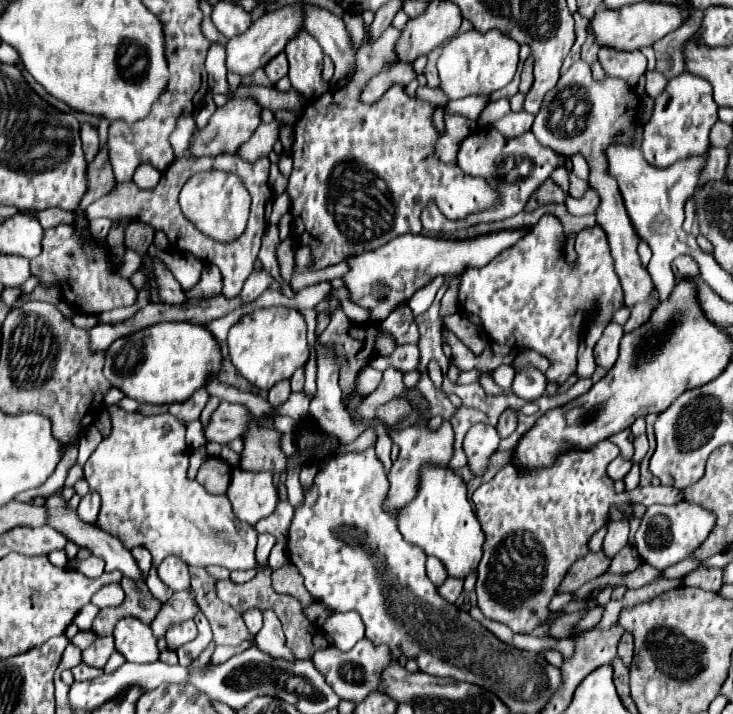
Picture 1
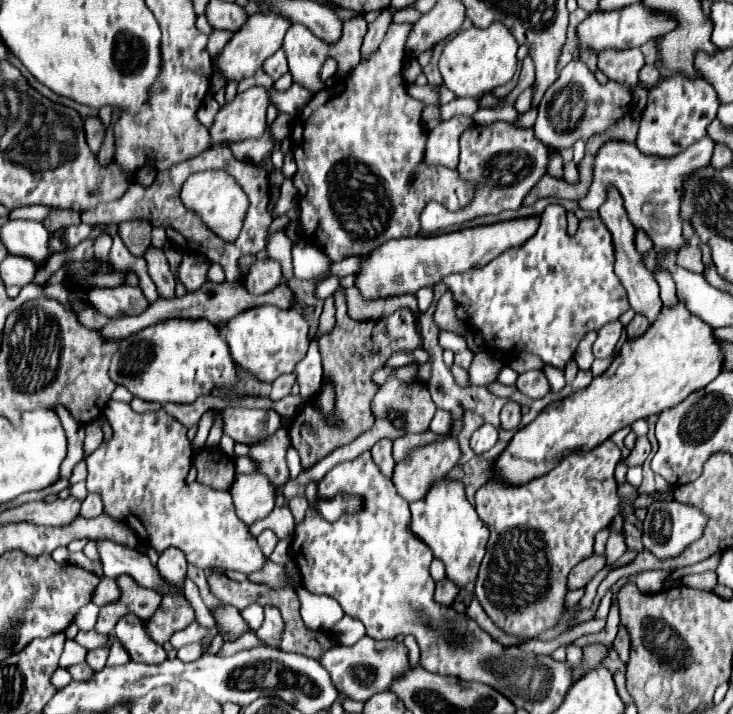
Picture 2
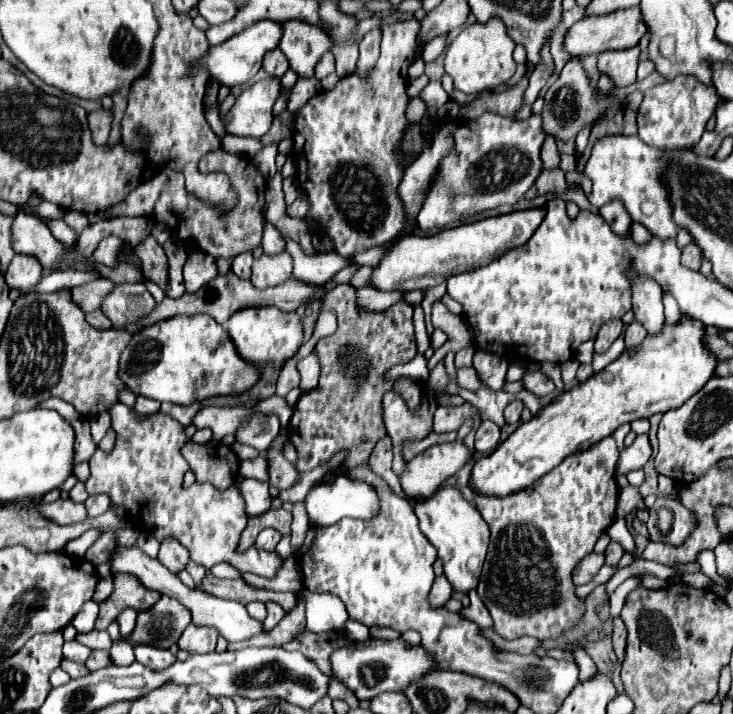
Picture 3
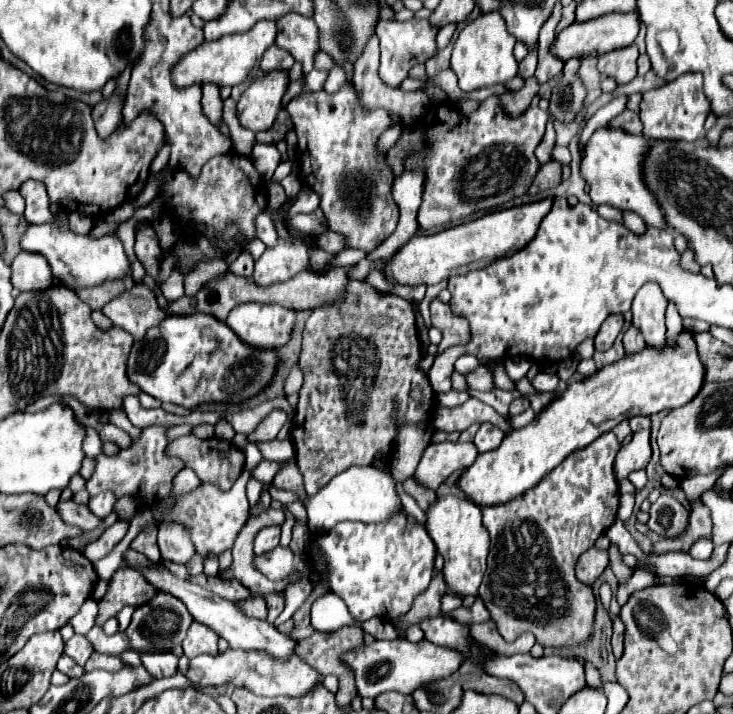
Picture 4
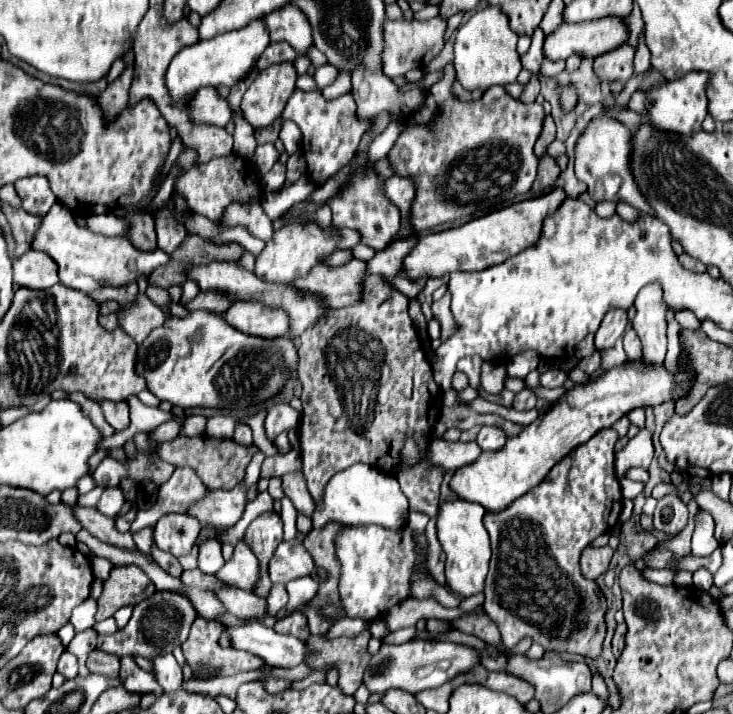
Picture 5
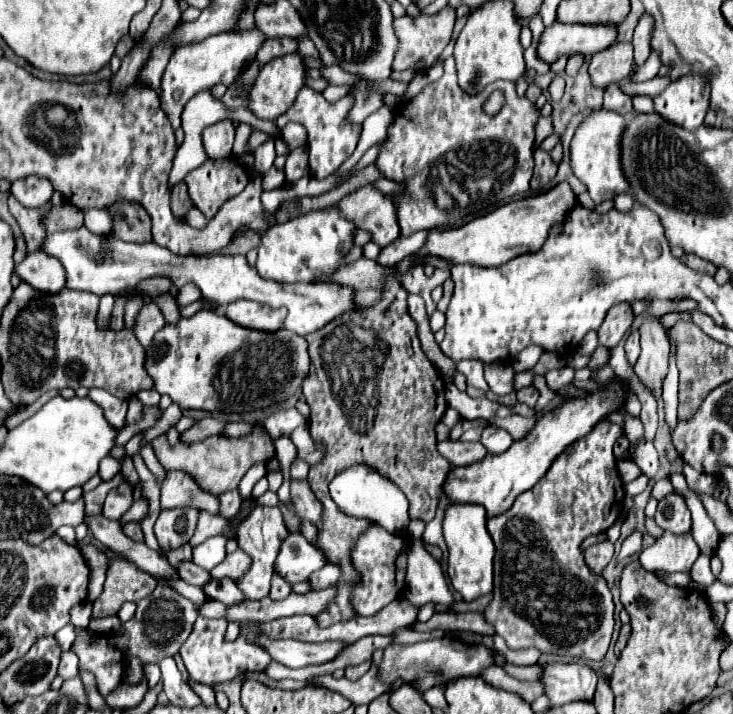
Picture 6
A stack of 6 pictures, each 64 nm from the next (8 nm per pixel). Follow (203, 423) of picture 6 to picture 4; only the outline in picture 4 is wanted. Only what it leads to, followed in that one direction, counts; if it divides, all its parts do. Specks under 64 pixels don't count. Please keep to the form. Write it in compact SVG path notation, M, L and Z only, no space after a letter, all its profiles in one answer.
M224 420L224 422L218 422L214 424L214 436L216 438L222 438L222 440L232 440L234 438L234 428Z

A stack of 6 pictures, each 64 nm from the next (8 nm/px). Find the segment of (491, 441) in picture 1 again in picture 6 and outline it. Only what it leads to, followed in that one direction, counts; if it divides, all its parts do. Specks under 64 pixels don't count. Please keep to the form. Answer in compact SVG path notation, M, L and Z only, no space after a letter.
M488 426L488 428L484 428L480 442L486 446L486 450L488 450L490 454L502 454L502 452L506 452L506 450L512 446L514 438L512 438L510 432L504 430L504 428Z

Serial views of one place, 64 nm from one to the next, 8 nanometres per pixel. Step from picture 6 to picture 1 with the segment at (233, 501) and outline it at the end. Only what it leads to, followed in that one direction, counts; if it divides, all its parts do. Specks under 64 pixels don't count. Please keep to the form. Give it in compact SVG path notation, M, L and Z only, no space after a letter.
M112 404L112 406L106 406L108 408L108 414L112 418L112 434L108 438L104 438L98 448L92 452L92 456L88 458L88 462L84 464L84 478L90 486L92 492L98 492L100 498L102 498L102 510L100 510L100 516L98 516L98 526L120 538L122 544L126 544L126 548L134 548L134 546L144 546L150 550L152 554L152 562L154 564L160 564L166 556L170 554L176 554L180 556L188 566L210 566L210 564L216 564L216 566L224 566L228 570L252 570L252 568L258 568L258 560L256 560L256 530L254 526L250 524L244 524L244 522L238 522L234 512L232 512L232 504L228 500L226 494L210 494L206 492L204 486L200 486L196 480L188 480L186 476L186 470L188 470L188 460L190 460L190 450L186 446L186 440L184 440L184 434L186 434L186 426L180 424L172 414L156 414L156 416L144 416L140 412L126 412L122 410L118 404Z

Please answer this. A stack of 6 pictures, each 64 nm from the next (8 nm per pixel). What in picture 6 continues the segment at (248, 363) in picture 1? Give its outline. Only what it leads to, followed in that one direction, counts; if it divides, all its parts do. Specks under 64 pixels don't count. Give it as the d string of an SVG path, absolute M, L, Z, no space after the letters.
M236 300L224 308L224 314L236 324L242 324L246 328L276 332L284 326L278 310L266 304L256 304L252 300Z

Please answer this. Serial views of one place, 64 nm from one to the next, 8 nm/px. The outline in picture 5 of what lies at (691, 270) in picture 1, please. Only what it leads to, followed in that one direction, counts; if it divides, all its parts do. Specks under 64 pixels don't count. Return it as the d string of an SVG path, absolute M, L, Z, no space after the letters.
M686 252L680 256L680 264L682 264L684 268L692 270L692 272L708 272L708 266L706 266L706 264L702 264L700 260L696 260L696 258L688 256Z

